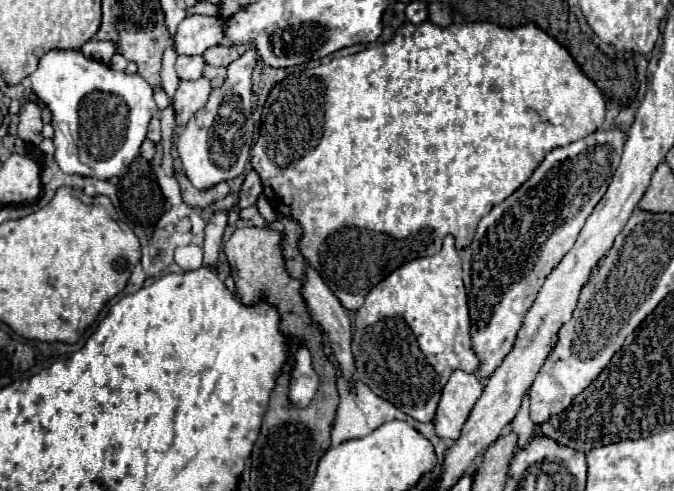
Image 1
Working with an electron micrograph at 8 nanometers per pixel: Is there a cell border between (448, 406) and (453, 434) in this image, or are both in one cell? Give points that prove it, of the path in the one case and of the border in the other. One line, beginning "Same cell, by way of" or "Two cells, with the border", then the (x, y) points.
Same cell, by way of (453, 425)

